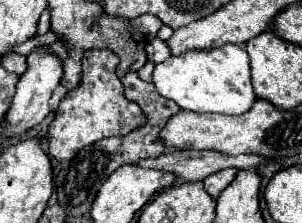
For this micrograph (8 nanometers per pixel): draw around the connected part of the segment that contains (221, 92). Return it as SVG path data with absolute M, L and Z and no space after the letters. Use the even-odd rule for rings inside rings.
M224 44L212 50L188 50L170 56L154 68L154 86L160 96L174 100L180 108L192 112L218 112L218 114L244 114L256 100L250 82L250 64L244 46Z

